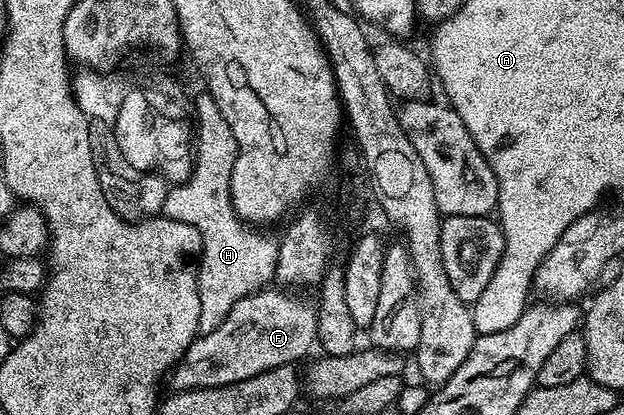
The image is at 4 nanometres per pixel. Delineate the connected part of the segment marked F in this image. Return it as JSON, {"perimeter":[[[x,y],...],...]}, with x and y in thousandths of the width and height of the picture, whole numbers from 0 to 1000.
{"perimeter":[[[418,696],[405,711],[388,716],[375,745],[343,793],[329,807],[316,805],[313,822],[298,841],[293,865],[287,865],[272,896],[277,945],[309,942],[332,933],[367,933],[381,918],[394,918],[394,908],[407,908],[413,899],[426,899],[433,889],[446,889],[463,880],[479,877],[479,865],[498,836],[508,834],[506,795],[510,764],[506,740],[494,733],[490,723],[479,720],[479,708],[462,696]]]}

